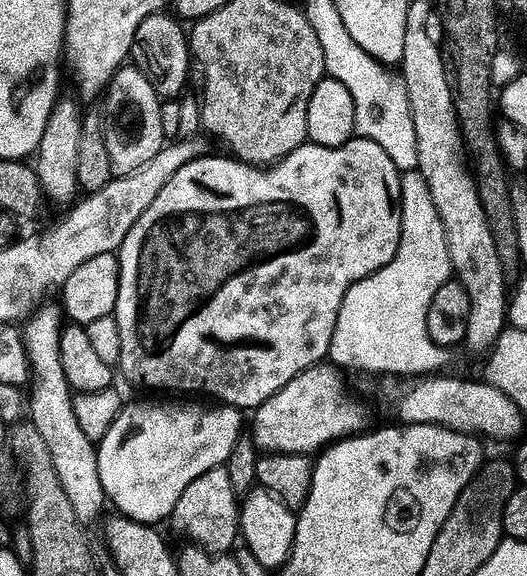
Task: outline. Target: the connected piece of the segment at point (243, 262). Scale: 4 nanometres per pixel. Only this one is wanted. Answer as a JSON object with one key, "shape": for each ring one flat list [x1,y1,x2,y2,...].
{"shape":[[356,137,340,147,322,147,308,141,292,155,281,159,280,163,256,170,259,172,255,175,255,184,243,183,239,187,245,201,235,203,235,195,231,192,230,171,234,169,236,160,231,159,200,157,178,169,120,245,117,252,119,296,114,313,117,329,120,330,117,371,122,378,124,375,129,382,136,383,139,387,148,387,151,391,208,395,211,398,208,400,236,407,243,413,251,413,273,398,279,390,283,390,299,374,322,364,330,356,337,317,349,289,353,289,353,285,369,278,373,273,385,269,385,265,389,265,389,261,397,257,397,249,403,236,403,180,401,172,385,149,371,140]]}

